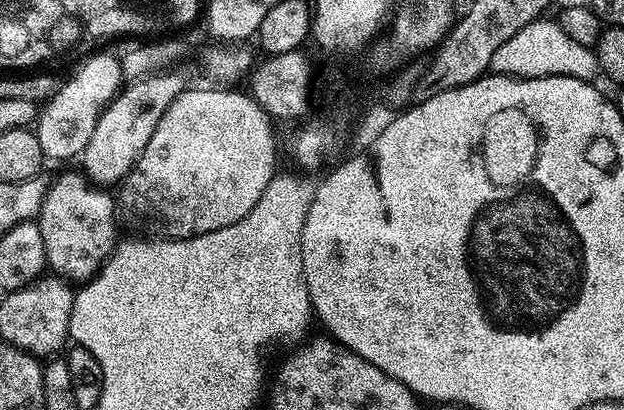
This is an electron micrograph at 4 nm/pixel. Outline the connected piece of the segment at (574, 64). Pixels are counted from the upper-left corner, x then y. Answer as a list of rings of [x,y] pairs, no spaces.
[[[552,18],[534,20],[508,38],[491,56],[489,71],[495,75],[509,75],[512,79],[542,79],[543,77],[575,77],[593,83],[602,74],[597,52],[587,45],[579,45],[567,37]]]

